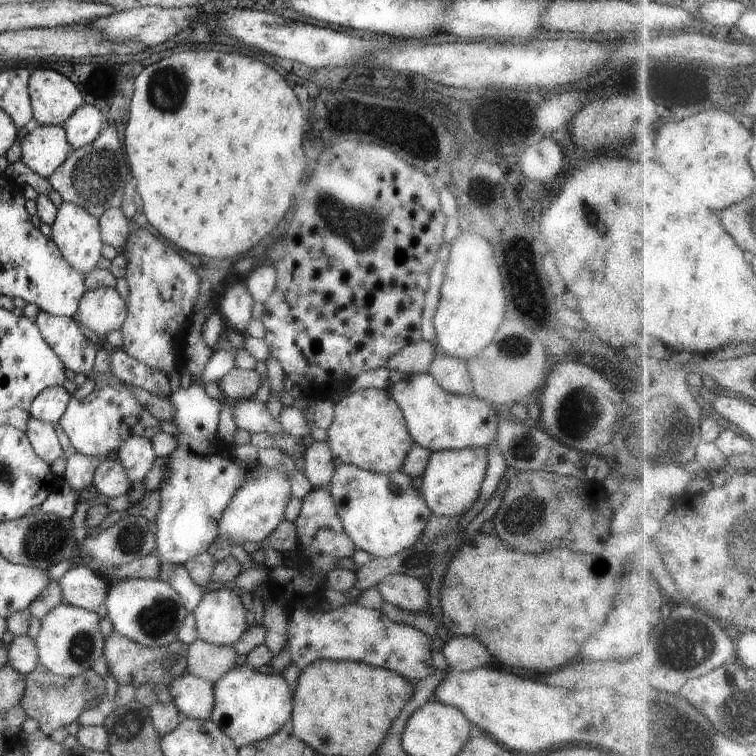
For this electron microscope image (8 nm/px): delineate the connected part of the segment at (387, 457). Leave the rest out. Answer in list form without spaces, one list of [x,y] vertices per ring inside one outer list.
[[[365,389],[354,393],[345,393],[343,400],[335,403],[335,405],[333,424],[327,431],[329,434],[329,448],[332,455],[336,459],[340,459],[339,462],[347,463],[366,471],[372,471],[373,473],[385,473],[388,475],[401,470],[402,473],[412,477],[412,479],[422,477],[422,472],[428,466],[430,452],[413,442],[402,409],[387,391]]]

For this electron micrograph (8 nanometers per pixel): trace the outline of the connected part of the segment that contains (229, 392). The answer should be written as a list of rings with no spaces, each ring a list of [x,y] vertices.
[[[237,366],[217,384],[224,399],[249,400],[256,398],[258,389],[261,387],[261,376],[255,369]]]

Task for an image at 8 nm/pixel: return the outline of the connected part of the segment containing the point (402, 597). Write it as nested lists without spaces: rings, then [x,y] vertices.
[[[393,575],[388,576],[376,588],[385,602],[401,610],[432,614],[428,601],[429,588],[422,579],[411,578],[407,575]]]

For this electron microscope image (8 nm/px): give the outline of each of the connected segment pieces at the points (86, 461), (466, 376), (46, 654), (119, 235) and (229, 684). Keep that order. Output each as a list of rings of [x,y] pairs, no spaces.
[[[72,450],[66,460],[66,473],[63,482],[77,494],[86,492],[88,488],[93,487],[94,474],[100,464],[99,459],[83,456]]]
[[[439,352],[430,364],[428,373],[448,392],[474,396],[472,375],[469,373],[467,362],[463,359]]]
[[[61,603],[42,619],[42,626],[35,644],[39,664],[49,672],[64,677],[76,677],[102,658],[105,637],[101,632],[101,618],[94,611]]]
[[[120,207],[110,208],[98,220],[102,241],[105,245],[111,245],[118,250],[122,250],[126,245],[130,232],[132,232],[132,220],[124,215]]]
[[[236,664],[233,670],[230,670],[223,678],[220,678],[213,684],[215,693],[215,708],[211,715],[211,720],[232,740],[236,749],[243,748],[251,743],[258,743],[269,736],[276,735],[284,724],[292,719],[293,698],[292,690],[281,673],[263,674],[254,670],[248,664],[239,666]]]

